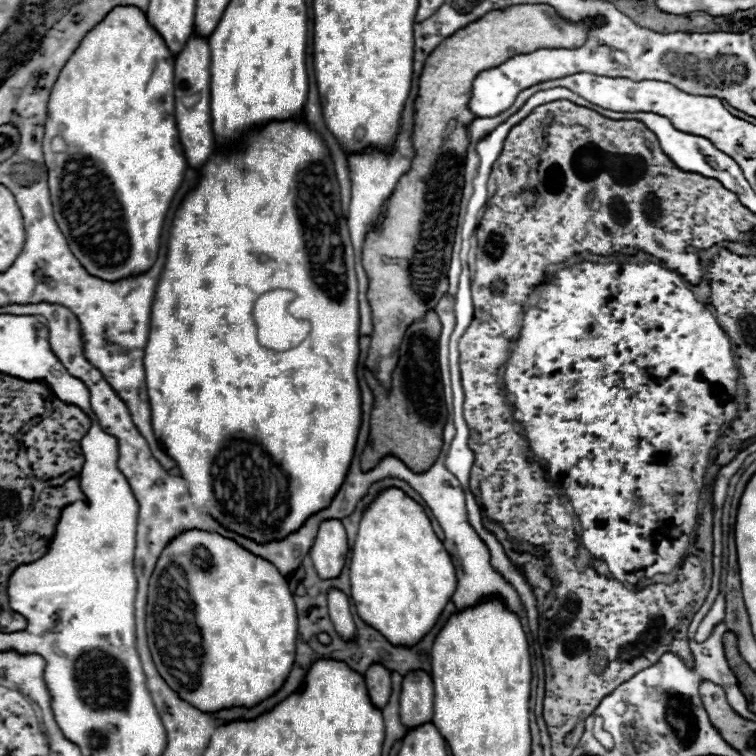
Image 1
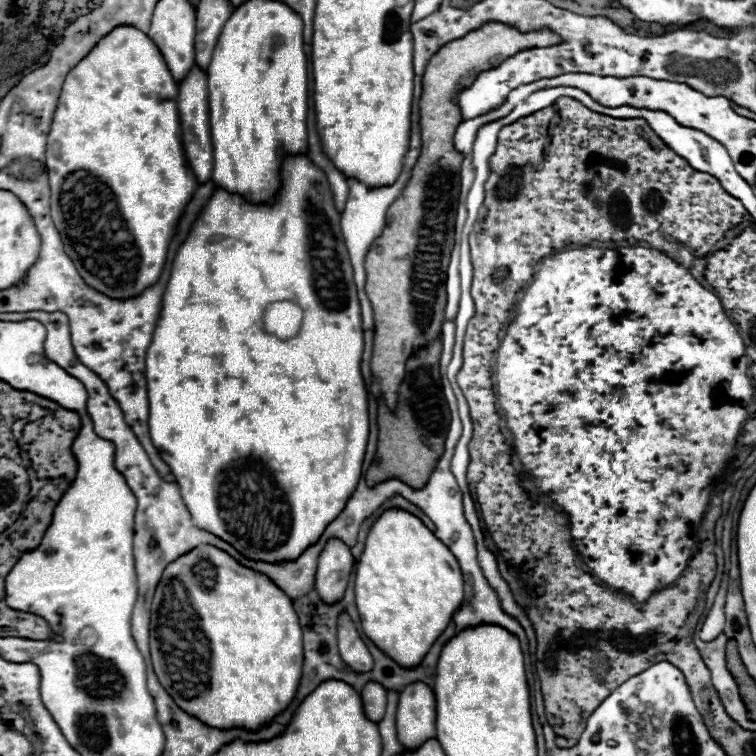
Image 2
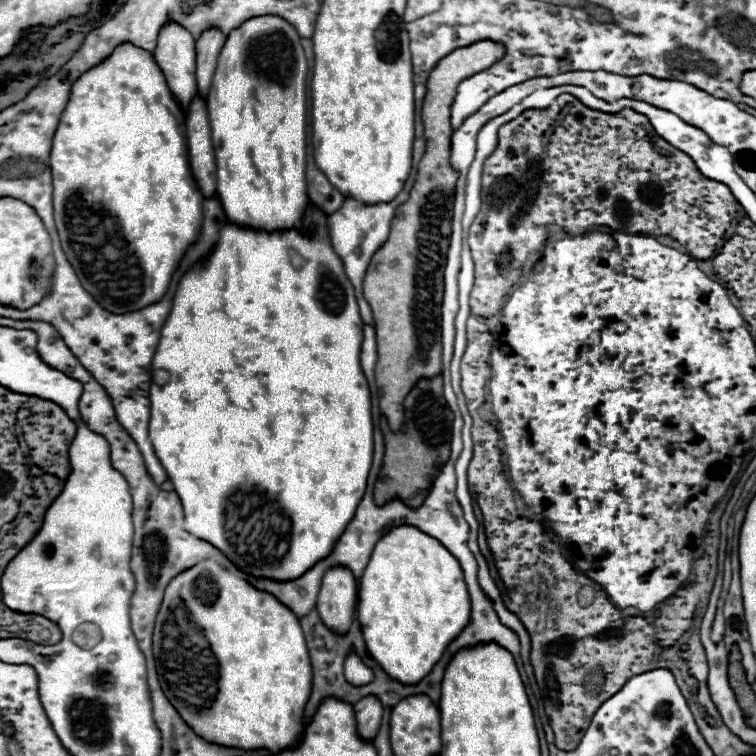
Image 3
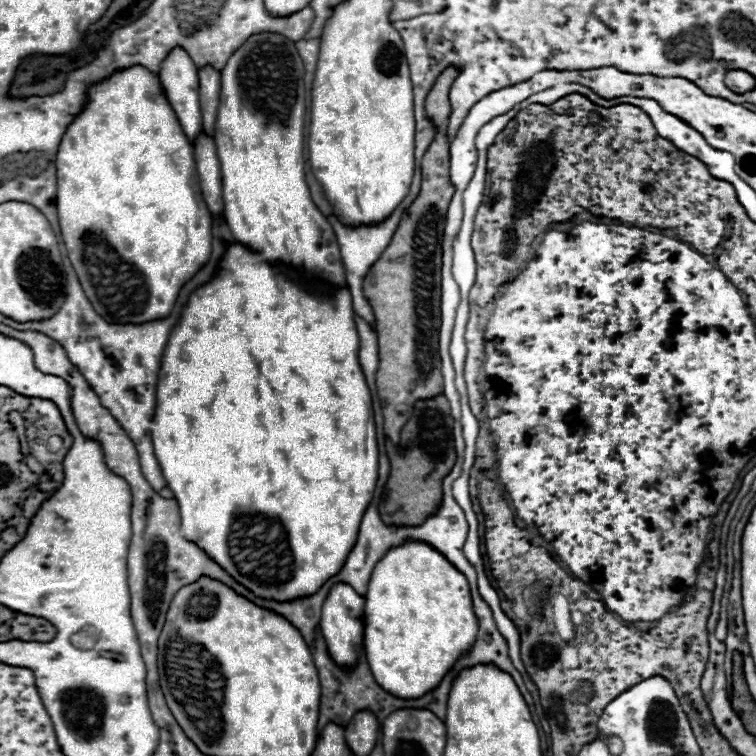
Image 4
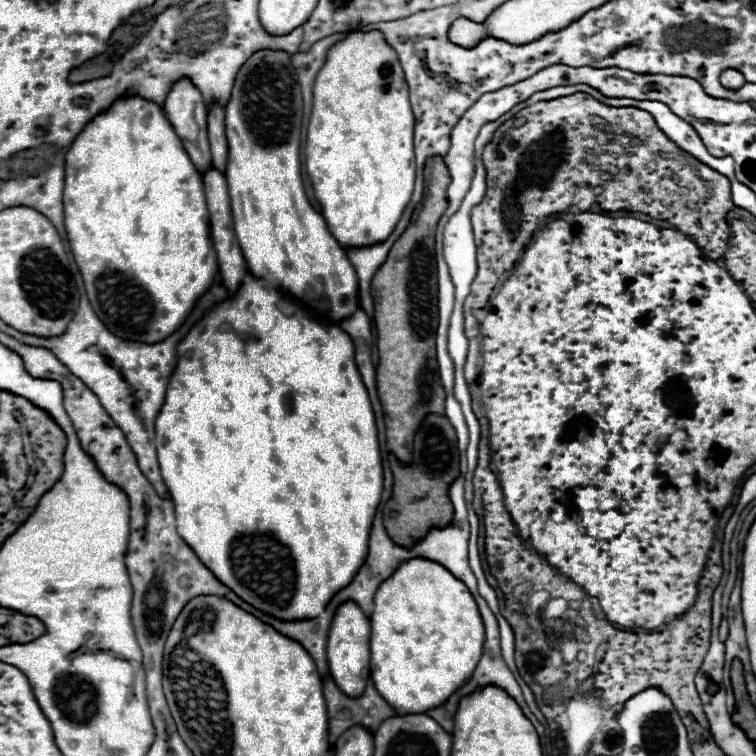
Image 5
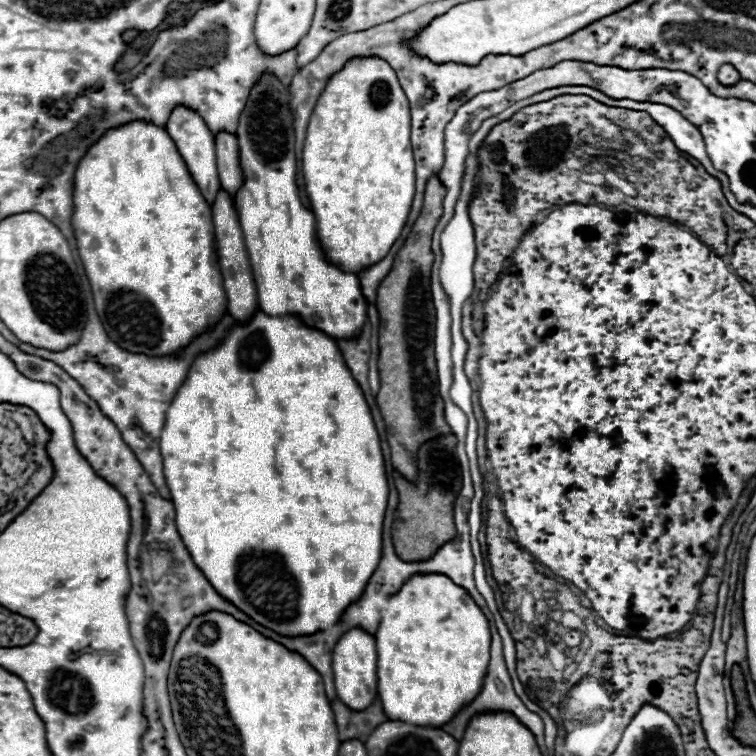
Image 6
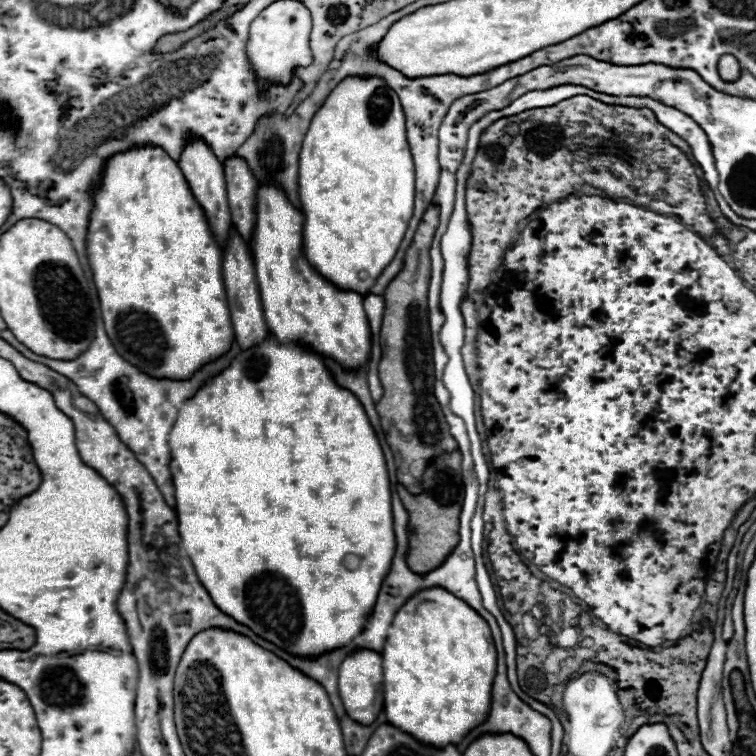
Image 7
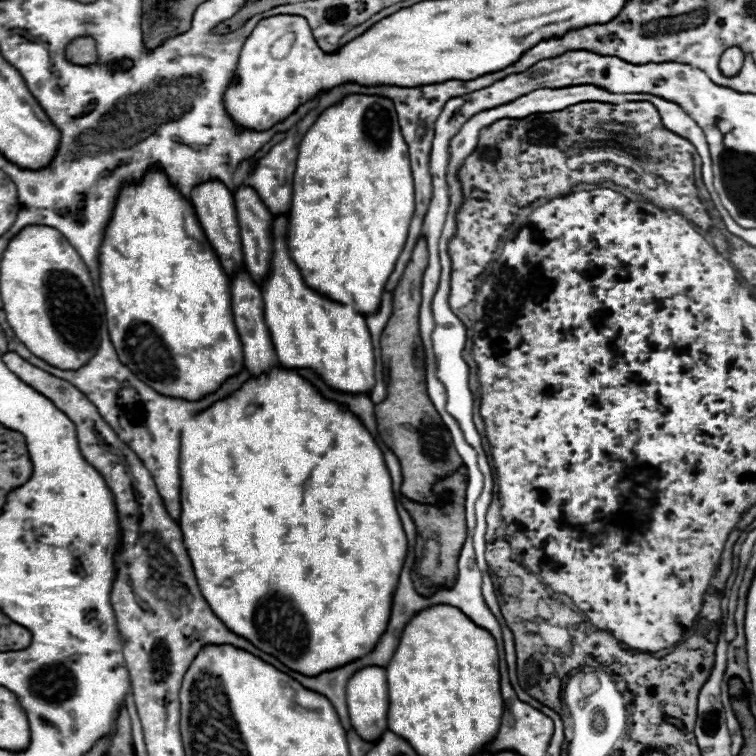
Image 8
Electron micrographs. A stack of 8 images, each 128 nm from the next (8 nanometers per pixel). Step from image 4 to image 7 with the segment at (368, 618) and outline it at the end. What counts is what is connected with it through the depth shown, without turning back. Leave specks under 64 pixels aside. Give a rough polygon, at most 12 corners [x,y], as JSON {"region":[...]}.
{"region":[[442,586],[382,650],[384,712],[419,742],[484,722],[488,622]]}

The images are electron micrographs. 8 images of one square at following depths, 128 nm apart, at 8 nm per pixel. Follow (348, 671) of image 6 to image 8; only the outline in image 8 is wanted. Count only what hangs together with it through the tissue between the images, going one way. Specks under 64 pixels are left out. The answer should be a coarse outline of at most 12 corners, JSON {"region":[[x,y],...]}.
{"region":[[386,670],[346,682],[354,730],[376,742],[388,728]]}

